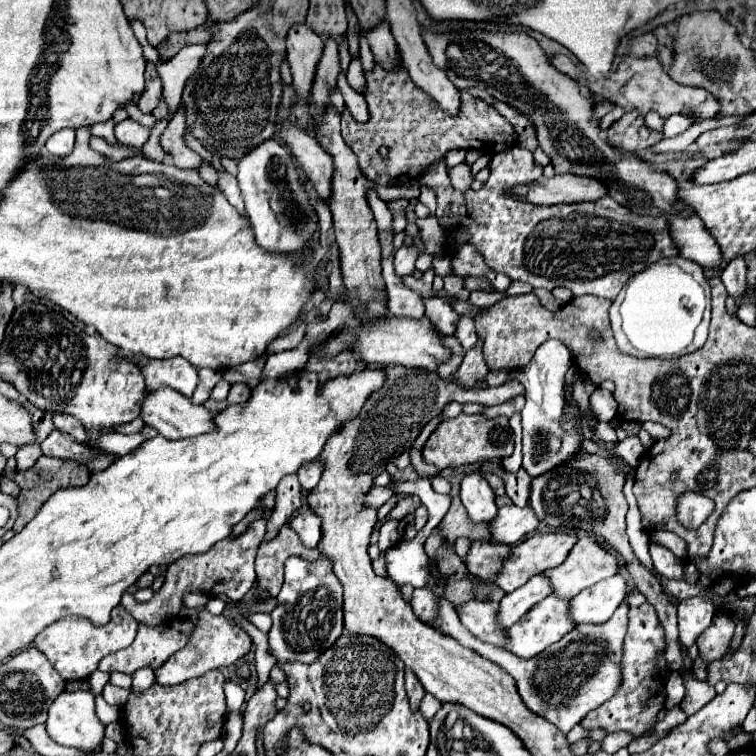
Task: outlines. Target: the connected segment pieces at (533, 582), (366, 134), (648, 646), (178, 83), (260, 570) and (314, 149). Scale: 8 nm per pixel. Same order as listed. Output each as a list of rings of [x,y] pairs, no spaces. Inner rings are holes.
[[[543,575],[531,577],[523,587],[515,589],[513,593],[507,593],[497,611],[497,623],[501,629],[509,629],[513,623],[517,623],[533,605],[537,605],[541,599],[551,595],[551,583]]]
[[[375,65],[371,73],[365,73],[365,79],[365,99],[371,119],[367,123],[357,123],[349,111],[345,111],[341,115],[341,137],[357,155],[365,177],[377,185],[395,185],[417,179],[427,165],[439,161],[451,149],[479,149],[495,155],[515,145],[515,131],[507,119],[503,119],[493,105],[471,97],[467,91],[461,91],[461,113],[451,117],[413,85],[403,65],[393,73]],[[381,145],[389,147],[387,159],[377,153]]]
[[[643,603],[639,607],[629,609],[629,629],[623,643],[623,659],[621,659],[621,685],[615,697],[611,697],[603,707],[591,711],[591,715],[583,717],[581,727],[585,729],[603,729],[607,733],[625,731],[633,737],[641,737],[655,725],[657,713],[665,707],[667,695],[665,685],[659,679],[659,663],[657,657],[663,655],[665,635],[663,627],[655,615],[655,607],[651,603]]]
[[[187,45],[171,61],[157,65],[157,73],[163,81],[163,97],[167,99],[169,105],[167,121],[171,121],[173,115],[177,113],[185,81],[199,67],[203,53],[205,53],[205,45]]]
[[[285,525],[279,535],[271,541],[261,543],[257,559],[255,559],[255,571],[257,571],[257,593],[267,591],[271,597],[275,597],[283,585],[283,563],[285,559],[299,555],[303,559],[317,559],[319,551],[317,549],[305,549],[297,533]]]
[[[283,123],[283,139],[289,145],[291,153],[297,157],[297,163],[307,173],[309,181],[315,185],[317,193],[329,203],[331,197],[331,179],[333,179],[333,159],[331,155],[317,143],[317,139],[309,137],[297,125]]]

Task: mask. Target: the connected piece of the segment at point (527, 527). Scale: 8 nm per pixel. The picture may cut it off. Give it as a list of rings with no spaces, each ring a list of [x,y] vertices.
[[[509,505],[509,507],[499,509],[497,517],[489,523],[489,531],[495,543],[515,545],[527,533],[535,531],[537,525],[539,525],[539,519],[531,511],[531,507],[519,509],[517,505]]]

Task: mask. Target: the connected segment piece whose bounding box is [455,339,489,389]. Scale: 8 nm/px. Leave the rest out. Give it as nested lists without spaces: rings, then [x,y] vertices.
[[[479,339],[475,349],[469,349],[465,353],[465,359],[463,359],[463,363],[461,363],[457,373],[459,375],[457,375],[455,383],[459,387],[465,387],[465,389],[471,389],[477,379],[481,379],[483,375],[489,373],[487,365],[485,365],[485,359],[483,359],[483,353],[481,353],[481,339]]]

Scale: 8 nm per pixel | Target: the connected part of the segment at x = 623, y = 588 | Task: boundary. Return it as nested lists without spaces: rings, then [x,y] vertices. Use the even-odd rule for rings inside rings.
[[[621,575],[603,579],[569,601],[571,621],[575,625],[605,623],[615,613],[615,609],[625,601],[625,597],[627,597],[627,581]]]

